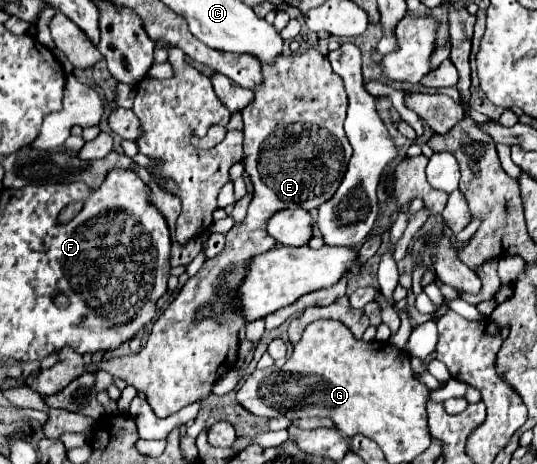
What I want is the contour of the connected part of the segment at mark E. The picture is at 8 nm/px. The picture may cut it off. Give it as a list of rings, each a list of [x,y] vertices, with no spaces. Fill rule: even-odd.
[[[314,48],[304,54],[280,56],[274,64],[262,66],[262,74],[264,84],[254,90],[256,100],[242,110],[244,164],[254,186],[246,220],[230,228],[224,250],[216,258],[206,260],[200,272],[186,282],[168,310],[154,322],[152,334],[138,354],[86,366],[82,354],[64,348],[58,352],[58,362],[52,368],[26,378],[26,386],[38,392],[40,398],[64,390],[64,386],[80,374],[106,370],[142,392],[154,414],[166,418],[206,398],[212,384],[234,368],[238,360],[238,332],[244,326],[244,318],[234,308],[232,292],[236,292],[236,286],[244,278],[248,258],[276,246],[276,240],[266,232],[268,218],[272,218],[276,210],[314,210],[328,202],[328,198],[336,194],[352,156],[352,146],[342,128],[348,106],[344,84],[326,56]],[[204,304],[210,304],[218,312],[220,322],[216,318],[206,318],[204,322],[194,320],[196,310]]]

